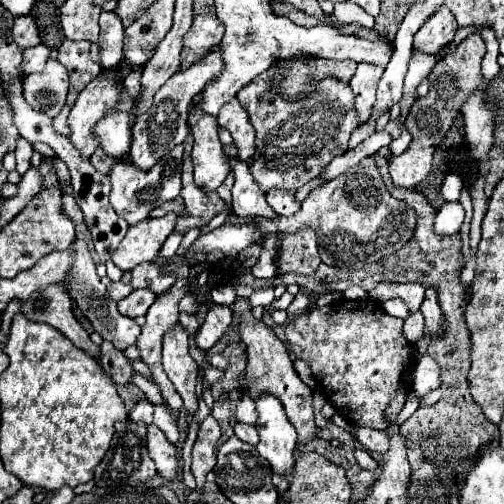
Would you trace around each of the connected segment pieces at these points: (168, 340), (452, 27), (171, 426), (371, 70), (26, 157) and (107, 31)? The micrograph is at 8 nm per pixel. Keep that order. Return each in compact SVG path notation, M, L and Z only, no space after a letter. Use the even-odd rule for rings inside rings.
M175 326L171 332L165 334L163 368L165 368L167 376L169 376L169 380L175 384L177 392L181 394L187 412L195 414L197 412L195 382L197 382L199 366L189 356L187 332L181 326Z
M441 6L415 34L413 48L423 52L423 54L439 54L453 38L457 32L457 22L453 14L449 12L447 6Z
M155 406L155 424L163 430L167 440L177 446L177 442L179 442L179 430L177 430L175 418L171 416L169 406Z
M359 64L355 76L351 78L351 90L355 94L355 110L359 116L359 124L365 124L369 120L369 110L373 108L375 90L381 74L383 68L375 64Z
M19 138L19 142L17 142L15 156L17 156L17 172L25 174L31 166L31 146L23 138Z
M103 12L99 18L101 26L101 66L117 66L123 58L123 24L115 12Z

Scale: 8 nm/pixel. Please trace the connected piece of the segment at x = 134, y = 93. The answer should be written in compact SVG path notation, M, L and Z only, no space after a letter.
M133 70L133 72L127 74L127 78L125 78L125 82L123 82L125 88L127 88L127 94L129 94L129 98L131 98L133 102L137 100L137 96L139 96L139 92L141 92L141 82L139 82L141 76L139 76L139 74L141 74L141 72L135 72L135 70Z

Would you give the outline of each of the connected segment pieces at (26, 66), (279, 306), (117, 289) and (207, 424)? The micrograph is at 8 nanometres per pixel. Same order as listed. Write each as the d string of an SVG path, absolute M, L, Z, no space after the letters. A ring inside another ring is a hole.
M37 44L35 48L25 48L23 50L23 70L25 74L33 74L33 72L41 72L45 68L45 62L49 60L51 48L45 44Z
M285 292L281 298L273 300L269 306L263 306L263 310L265 310L267 314L271 314L271 312L275 312L275 310L285 310L285 308L287 308L291 302L293 302L293 294Z
M113 282L113 284L109 284L107 292L109 292L109 296L113 300L119 302L119 300L123 300L125 296L129 296L133 292L133 286L131 284L125 284L125 282Z
M207 416L201 422L197 440L193 444L193 464L191 464L191 472L195 474L197 480L197 490L203 494L203 486L205 486L205 476L215 468L217 462L217 448L219 448L219 438L223 436L219 422L213 416Z

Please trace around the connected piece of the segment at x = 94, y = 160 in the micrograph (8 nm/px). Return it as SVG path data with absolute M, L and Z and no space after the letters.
M97 148L97 150L93 152L93 156L91 156L91 164L93 164L101 174L109 174L109 166L113 166L113 162L115 162L115 158L109 156L109 154L105 154L103 148Z

